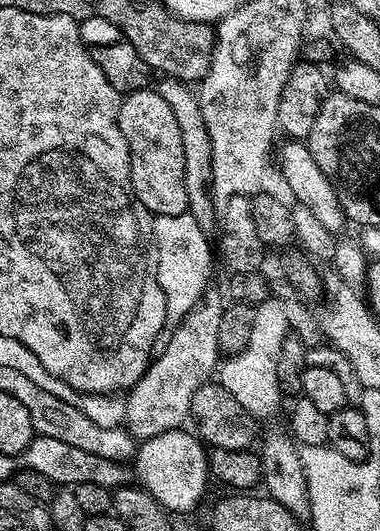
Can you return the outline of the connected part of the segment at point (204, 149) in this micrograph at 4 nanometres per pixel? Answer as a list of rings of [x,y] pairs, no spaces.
[[[163,77],[161,81],[162,83],[157,83],[156,89],[160,96],[164,96],[164,100],[168,100],[168,108],[172,108],[176,115],[176,124],[180,124],[180,136],[184,140],[184,188],[188,192],[189,213],[199,222],[202,230],[213,231],[216,226],[216,205],[212,192],[212,145],[198,95],[187,83],[176,78]]]

